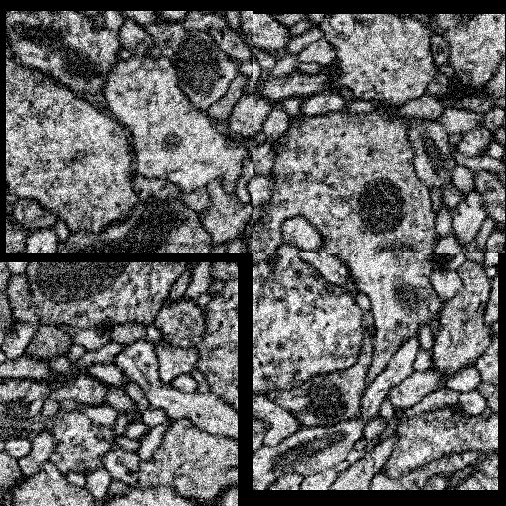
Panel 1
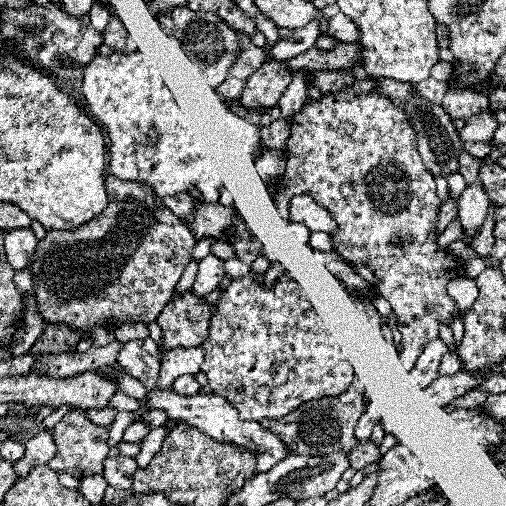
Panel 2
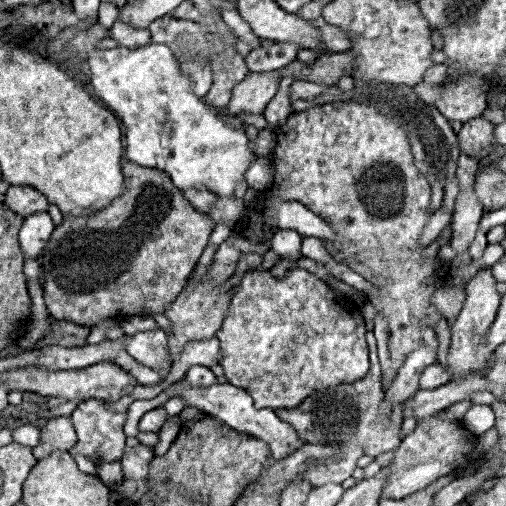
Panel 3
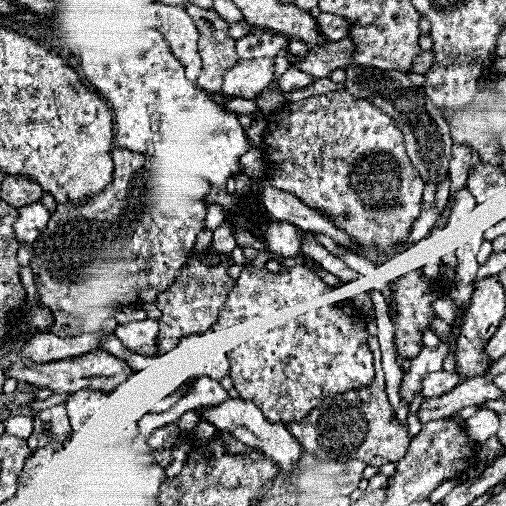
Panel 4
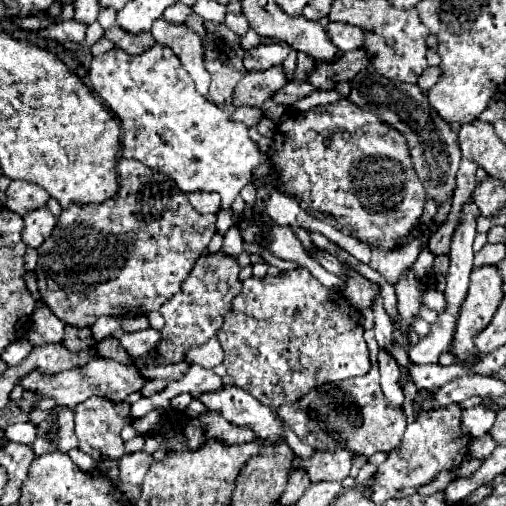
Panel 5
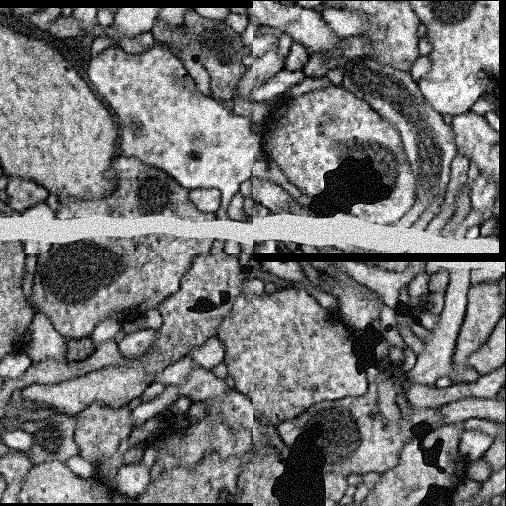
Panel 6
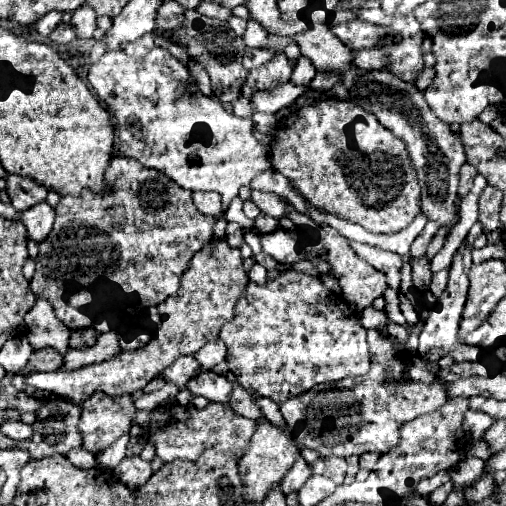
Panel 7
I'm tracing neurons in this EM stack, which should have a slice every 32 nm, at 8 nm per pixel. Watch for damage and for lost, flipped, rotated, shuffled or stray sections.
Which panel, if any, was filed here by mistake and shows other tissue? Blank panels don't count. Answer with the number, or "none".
none

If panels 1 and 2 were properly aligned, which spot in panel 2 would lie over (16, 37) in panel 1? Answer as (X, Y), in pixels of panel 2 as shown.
(3, 31)

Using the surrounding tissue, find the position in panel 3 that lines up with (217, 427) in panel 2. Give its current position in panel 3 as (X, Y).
(233, 416)

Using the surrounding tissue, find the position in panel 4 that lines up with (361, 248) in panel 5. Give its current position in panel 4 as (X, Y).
(358, 244)

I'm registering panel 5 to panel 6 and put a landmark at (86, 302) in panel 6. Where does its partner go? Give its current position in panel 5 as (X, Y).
(87, 293)

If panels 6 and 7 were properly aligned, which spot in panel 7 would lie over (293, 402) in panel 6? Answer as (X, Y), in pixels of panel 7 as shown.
(295, 384)

